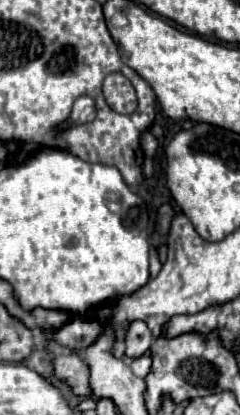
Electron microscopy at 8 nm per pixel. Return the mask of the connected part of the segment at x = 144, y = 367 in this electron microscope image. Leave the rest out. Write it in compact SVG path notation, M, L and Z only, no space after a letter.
M144 354L144 356L136 358L136 360L132 360L132 366L130 366L130 368L132 368L132 372L134 372L136 376L144 378L144 376L148 376L150 366L152 366L152 358L150 358L150 354Z

